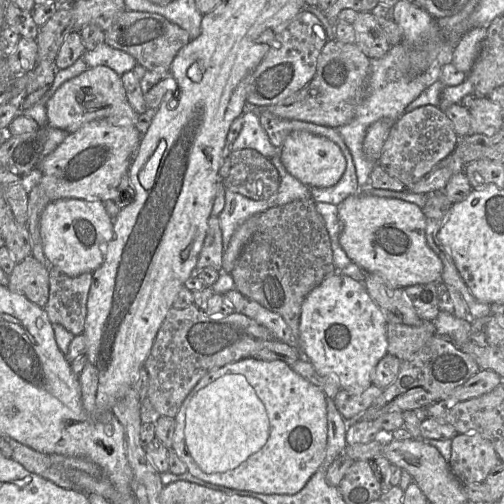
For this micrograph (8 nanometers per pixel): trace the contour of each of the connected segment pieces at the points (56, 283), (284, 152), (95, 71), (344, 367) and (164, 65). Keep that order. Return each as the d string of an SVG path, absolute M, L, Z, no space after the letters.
M49 266L49 296L44 311L52 324L60 324L74 336L84 331L92 273L70 277Z
M305 131L291 133L280 149L280 160L286 170L308 187L330 187L338 183L346 170L341 148L331 140Z
M107 66L89 67L80 75L64 82L46 103L48 126L69 132L86 123L106 119L116 126L135 124L138 114L128 102L121 77Z
M336 271L303 301L296 346L319 374L336 376L341 389L366 389L378 362L388 354L387 324L364 284Z
M125 11L109 29L104 31L106 44L130 54L147 70L157 72L170 70L178 52L190 41L186 30L164 16L151 12Z

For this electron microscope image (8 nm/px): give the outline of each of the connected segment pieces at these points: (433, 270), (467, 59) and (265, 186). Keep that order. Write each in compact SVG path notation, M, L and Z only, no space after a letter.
M358 191L338 206L341 221L339 243L348 257L366 273L381 276L392 288L442 282L443 263L426 240L426 218L422 208L398 198Z
M473 28L457 41L453 50L452 64L459 70L469 74L474 66L482 44L487 36L487 28Z
M250 148L229 152L229 158L231 159L230 172L226 178L222 179L226 188L253 200L268 199L278 191L280 185L279 172L270 159Z

